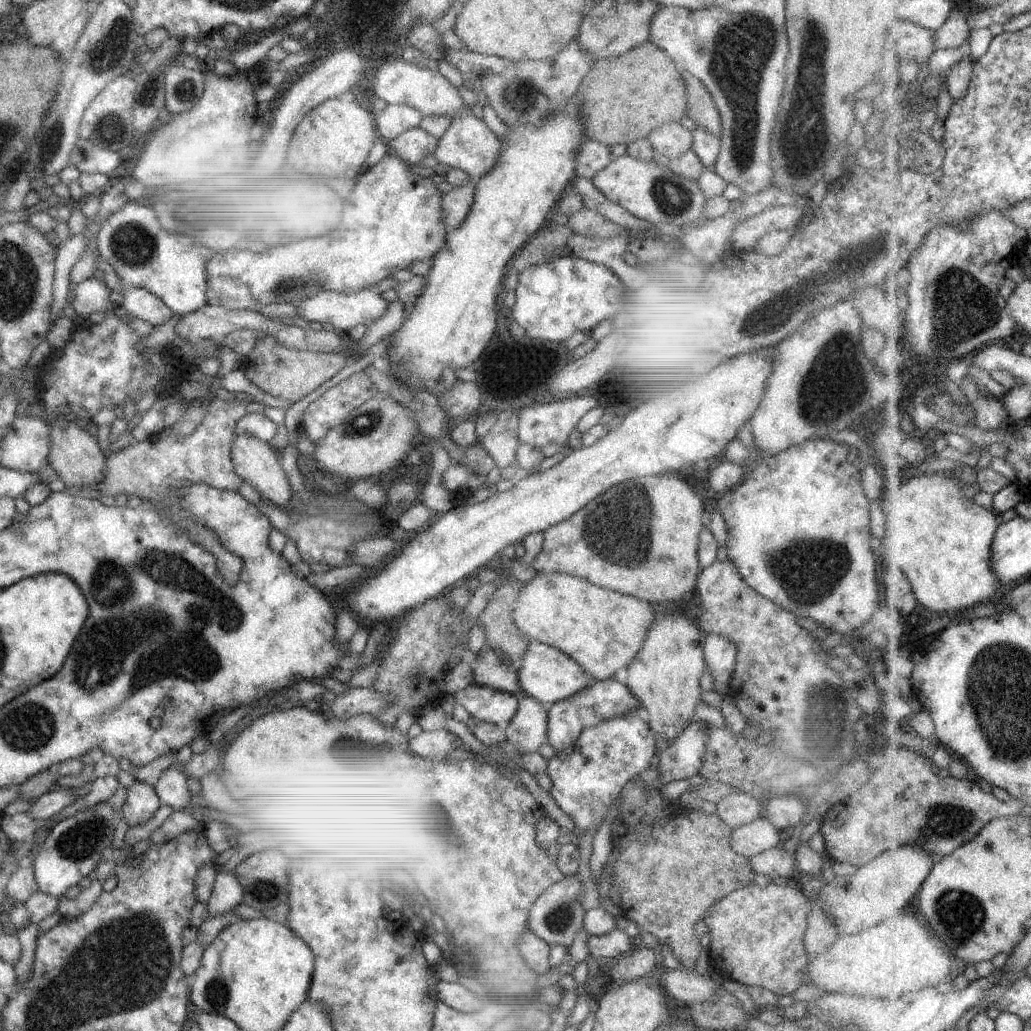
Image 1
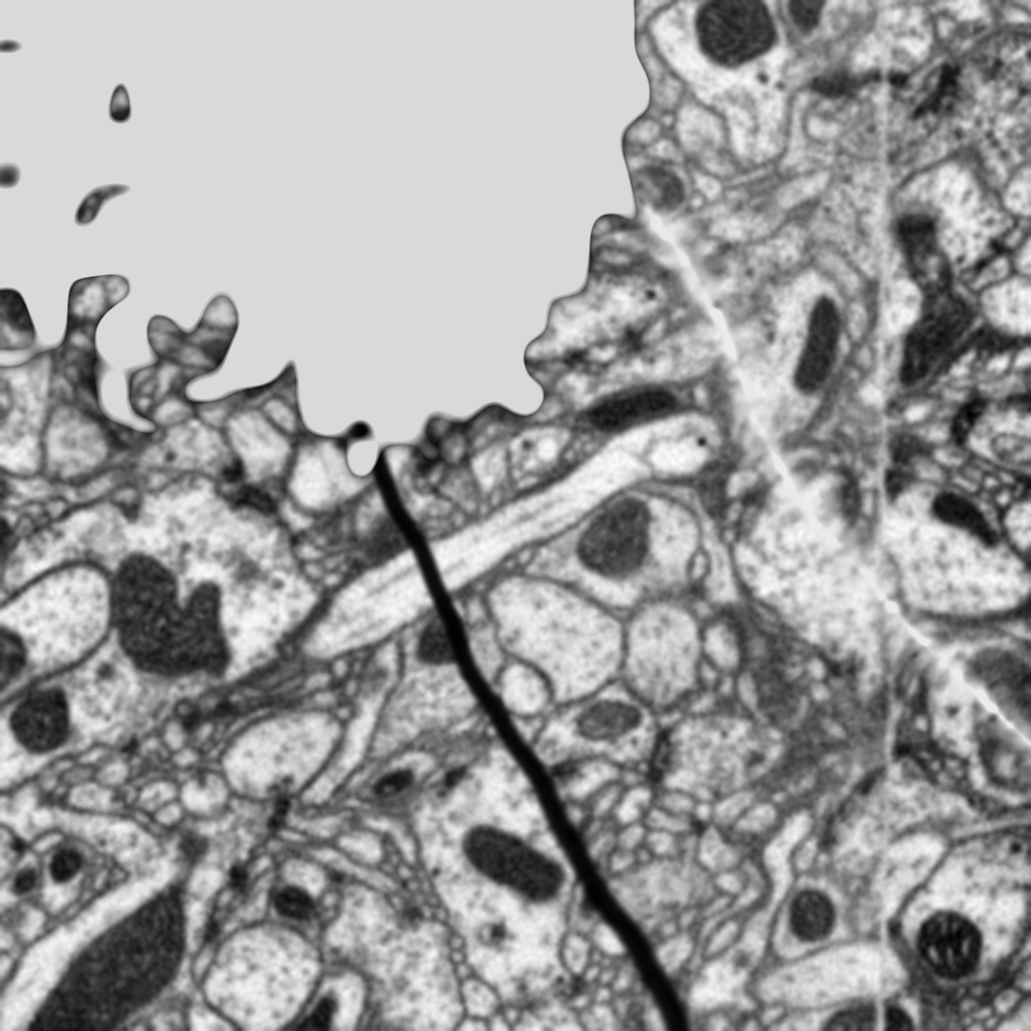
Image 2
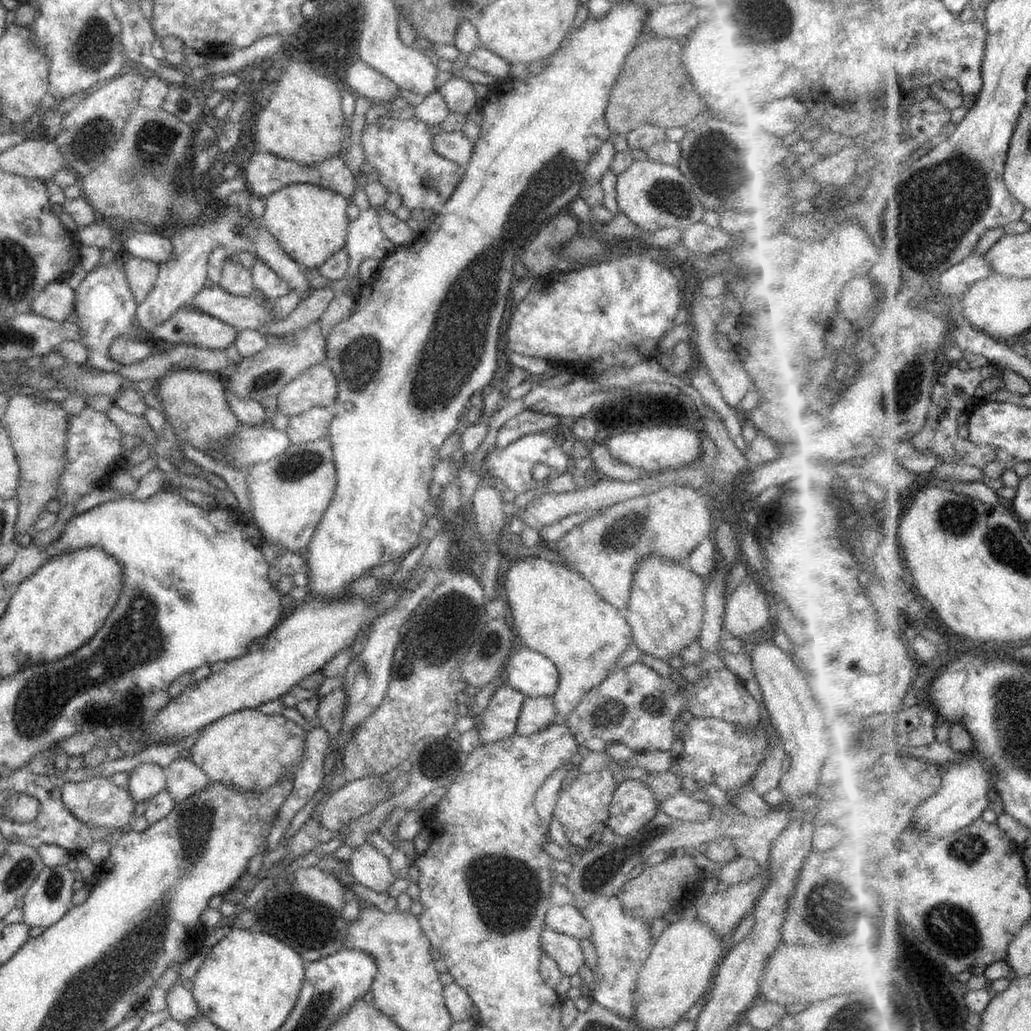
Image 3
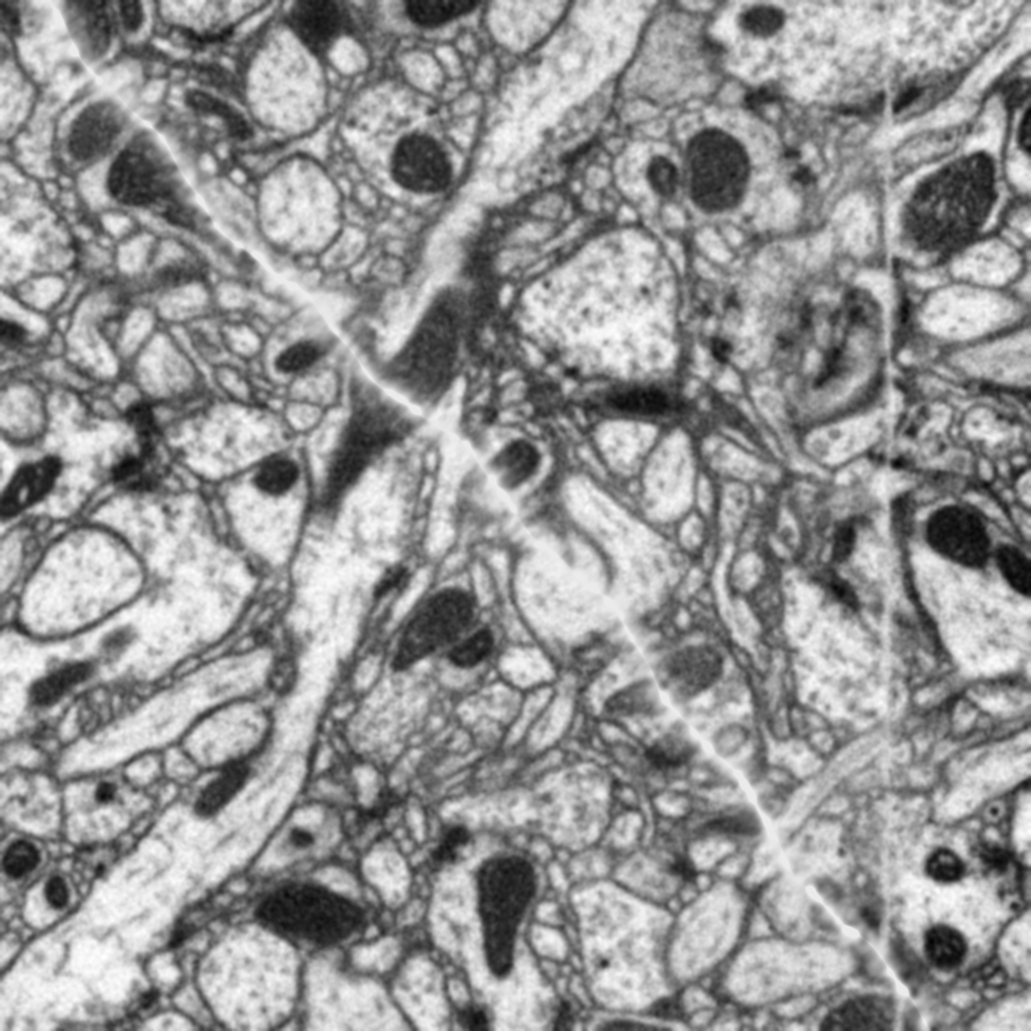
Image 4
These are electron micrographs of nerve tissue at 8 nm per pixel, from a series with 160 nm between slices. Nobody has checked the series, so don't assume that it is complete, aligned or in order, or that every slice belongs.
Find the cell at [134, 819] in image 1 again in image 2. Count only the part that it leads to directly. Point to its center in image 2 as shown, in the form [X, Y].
[159, 792]

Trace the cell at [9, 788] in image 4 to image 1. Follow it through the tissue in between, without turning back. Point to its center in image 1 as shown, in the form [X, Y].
[115, 969]

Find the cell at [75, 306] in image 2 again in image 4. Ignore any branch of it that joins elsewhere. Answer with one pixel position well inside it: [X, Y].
[39, 293]

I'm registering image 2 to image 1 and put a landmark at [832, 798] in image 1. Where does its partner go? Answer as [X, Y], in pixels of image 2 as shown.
[824, 812]

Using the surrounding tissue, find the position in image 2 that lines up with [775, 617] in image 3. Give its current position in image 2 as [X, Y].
[768, 620]

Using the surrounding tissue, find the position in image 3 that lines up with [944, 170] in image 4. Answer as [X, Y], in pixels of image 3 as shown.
[947, 165]

